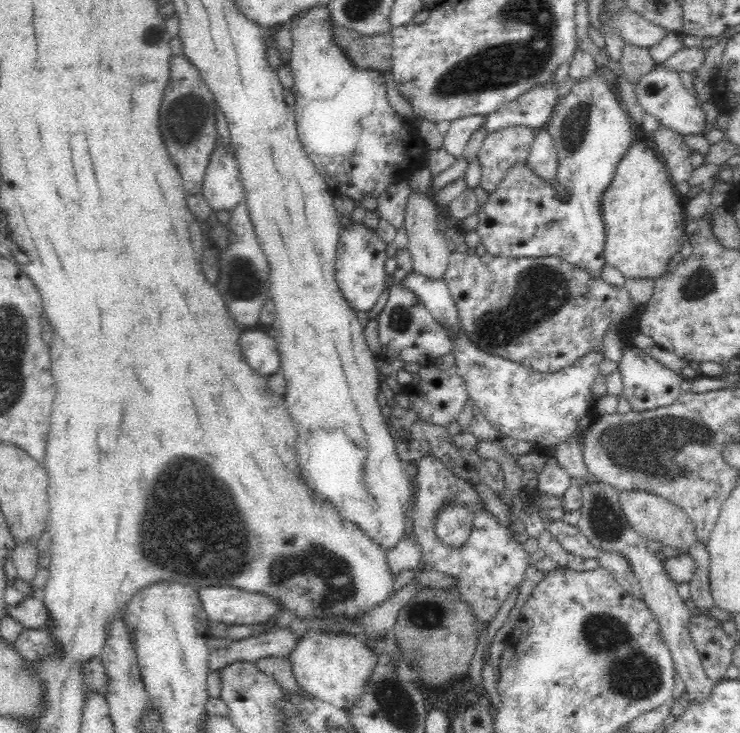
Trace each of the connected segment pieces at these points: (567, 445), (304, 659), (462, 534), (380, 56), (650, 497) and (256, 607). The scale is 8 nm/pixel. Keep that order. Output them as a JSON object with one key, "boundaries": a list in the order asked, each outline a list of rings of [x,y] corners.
{"boundaries":[[[[577,436],[559,442],[552,446],[551,456],[553,456],[559,465],[567,471],[567,474],[575,478],[586,478],[588,483],[596,482],[586,471],[586,467],[582,458],[581,444],[577,440]]],[[[312,629],[305,632],[288,659],[293,678],[298,681],[302,692],[347,712],[362,698],[377,664],[377,658],[364,646],[360,636],[314,632]]],[[[446,502],[435,512],[434,534],[442,544],[458,548],[470,536],[474,516],[476,511],[472,505]]],[[[332,21],[331,40],[356,68],[391,71],[393,40],[390,30],[364,35]]],[[[624,491],[620,492],[619,501],[623,516],[632,528],[648,541],[658,541],[663,546],[671,546],[684,552],[696,542],[695,526],[689,516],[669,500],[648,491]]],[[[197,587],[197,597],[209,621],[230,626],[260,624],[281,611],[271,598],[250,594],[238,588]]]]}

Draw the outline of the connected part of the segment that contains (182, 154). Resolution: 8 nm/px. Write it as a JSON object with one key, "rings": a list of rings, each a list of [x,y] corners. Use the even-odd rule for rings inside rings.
{"rings":[[[186,55],[171,56],[169,81],[160,108],[160,132],[164,146],[181,174],[183,191],[187,197],[202,192],[210,156],[219,144],[216,108],[213,94]]]}

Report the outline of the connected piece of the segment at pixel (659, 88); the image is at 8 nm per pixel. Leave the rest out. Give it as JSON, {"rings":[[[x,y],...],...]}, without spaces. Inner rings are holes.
{"rings":[[[657,65],[654,70],[646,73],[634,88],[636,97],[645,114],[650,114],[674,132],[686,135],[705,135],[708,127],[705,127],[704,113],[700,108],[701,100],[684,86],[680,79],[680,73],[666,65]]]}

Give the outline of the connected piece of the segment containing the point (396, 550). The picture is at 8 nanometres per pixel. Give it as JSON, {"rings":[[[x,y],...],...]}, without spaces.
{"rings":[[[414,530],[404,533],[400,542],[387,551],[386,558],[394,571],[394,576],[406,569],[416,569],[422,561],[422,549],[420,543],[416,541]]]}

